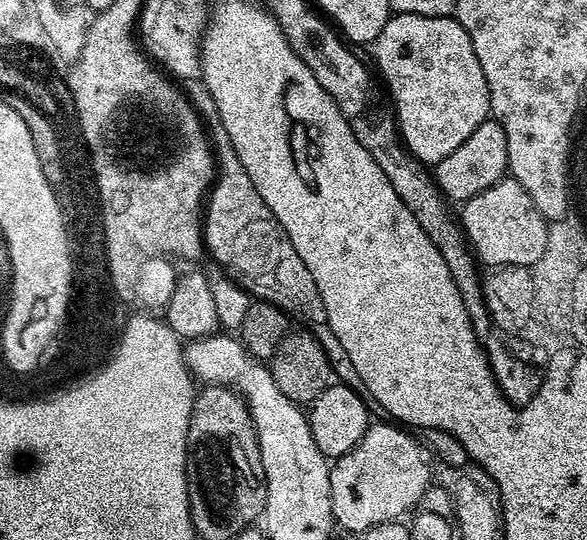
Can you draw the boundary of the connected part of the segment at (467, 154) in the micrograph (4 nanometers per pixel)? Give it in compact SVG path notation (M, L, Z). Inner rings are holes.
M490 117L481 122L479 129L475 129L475 133L455 149L455 153L447 153L447 157L435 165L435 178L437 188L446 200L464 205L471 197L483 193L483 189L491 189L491 185L506 178L508 170L507 133L503 133L501 122Z

